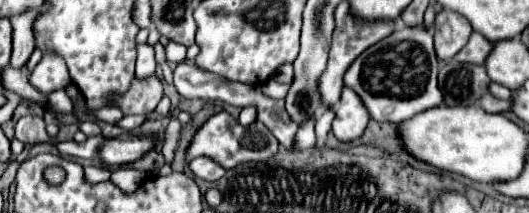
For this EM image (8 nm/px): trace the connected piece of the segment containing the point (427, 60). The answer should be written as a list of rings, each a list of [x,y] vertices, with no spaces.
[[[398,27],[386,39],[378,41],[370,49],[366,49],[346,71],[346,87],[358,91],[362,101],[366,103],[370,117],[376,121],[394,121],[402,123],[422,113],[434,105],[440,105],[440,89],[438,89],[438,57],[434,49],[434,31],[428,27]]]

